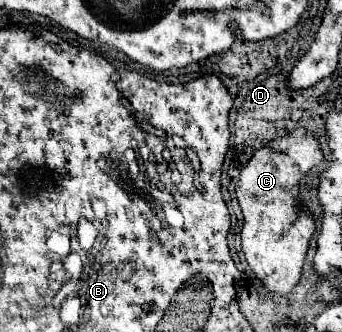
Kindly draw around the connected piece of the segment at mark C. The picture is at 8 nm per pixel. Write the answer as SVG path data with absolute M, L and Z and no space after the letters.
M298 126L294 132L272 140L254 152L250 162L240 170L236 196L242 208L242 252L258 280L280 296L286 296L300 280L308 242L314 234L314 218L300 212L304 180L310 170L324 162L318 140Z

